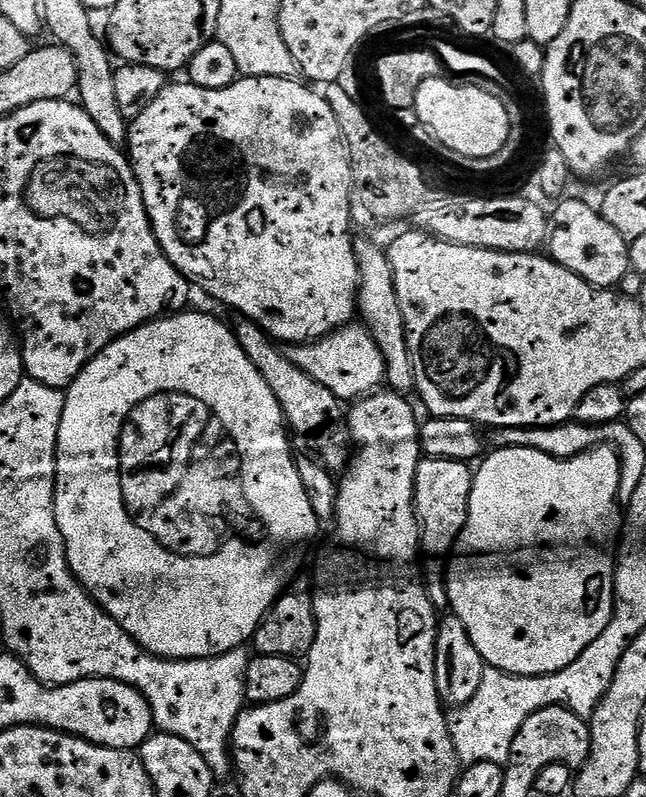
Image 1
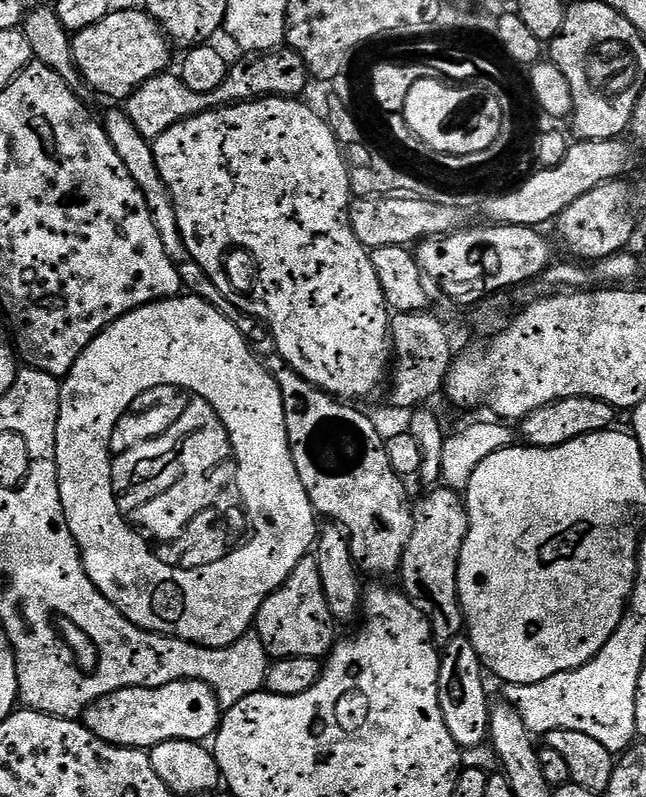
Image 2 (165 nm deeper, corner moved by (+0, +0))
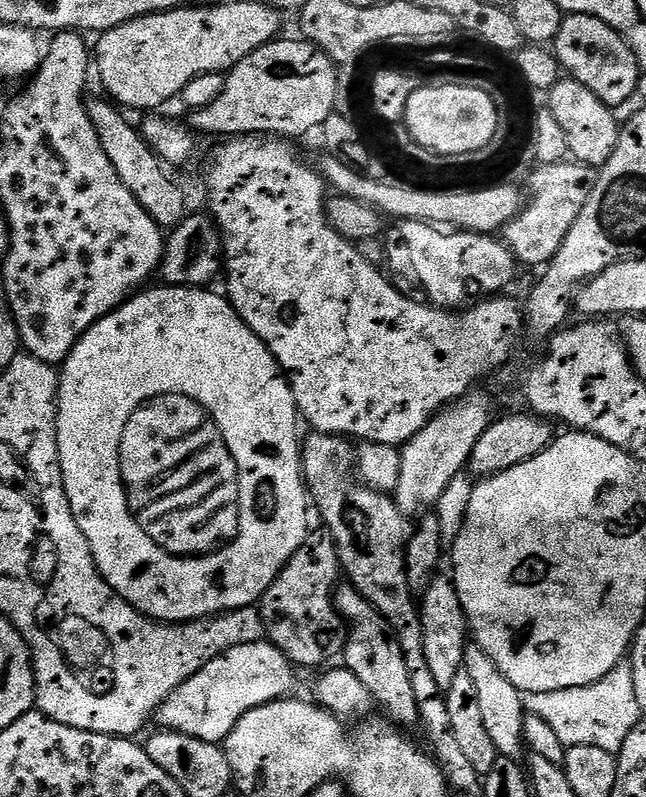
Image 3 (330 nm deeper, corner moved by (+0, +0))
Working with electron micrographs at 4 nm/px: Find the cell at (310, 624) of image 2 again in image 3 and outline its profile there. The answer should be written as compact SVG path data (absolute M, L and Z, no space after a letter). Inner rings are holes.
M327 534L304 541L290 562L264 592L258 607L267 639L287 654L293 665L316 668L327 665L344 651L348 629L336 610L334 593L342 576L336 541Z

